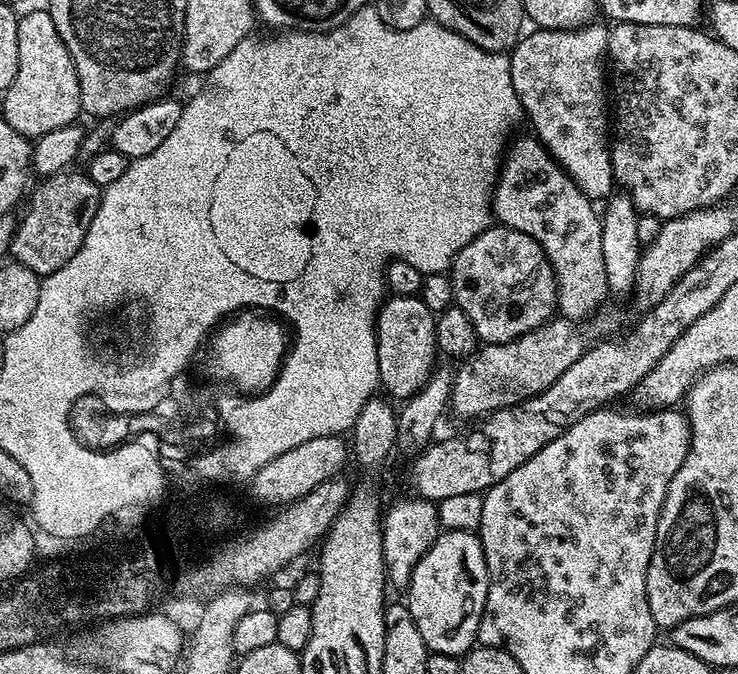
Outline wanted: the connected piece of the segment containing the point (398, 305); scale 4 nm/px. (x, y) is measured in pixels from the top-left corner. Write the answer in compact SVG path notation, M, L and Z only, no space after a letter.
M389 295L381 304L379 314L376 315L376 345L378 346L380 388L388 391L387 395L396 402L406 401L414 394L418 394L418 390L422 390L422 386L432 376L438 364L436 361L436 356L438 357L436 316L431 306L420 296Z

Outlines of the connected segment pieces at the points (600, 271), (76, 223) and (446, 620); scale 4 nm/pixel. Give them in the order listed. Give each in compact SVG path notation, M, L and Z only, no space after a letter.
M517 135L503 157L496 187L492 189L492 215L503 227L530 234L542 246L556 272L559 315L581 322L610 296L606 265L602 262L601 213L535 135L527 135Z
M72 171L55 172L53 176L39 181L40 185L33 190L32 197L28 200L28 209L25 210L24 217L19 217L16 233L12 235L11 259L17 264L28 267L40 278L54 274L62 266L66 266L66 262L70 262L74 254L78 254L86 238L86 230L90 230L90 222L100 205L102 189L94 182L90 182L90 178L83 171Z
M441 531L440 536L426 550L424 557L414 566L412 581L406 589L406 603L414 622L418 622L418 630L426 646L432 652L441 652L451 656L463 657L469 648L477 643L476 631L484 613L484 603L488 593L488 567L480 538L476 532Z

